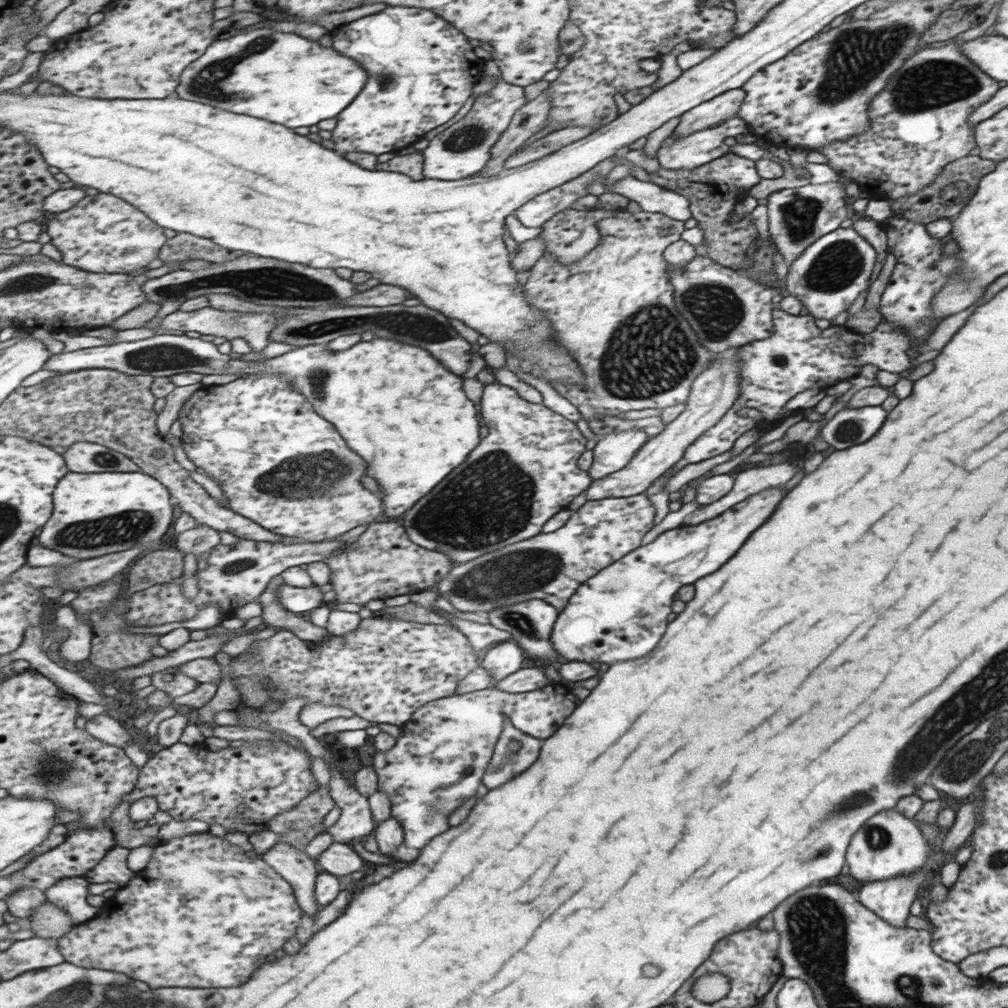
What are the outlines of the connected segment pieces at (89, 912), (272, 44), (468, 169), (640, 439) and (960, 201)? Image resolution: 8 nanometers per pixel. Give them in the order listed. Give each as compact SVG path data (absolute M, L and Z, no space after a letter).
M85 877L64 878L44 892L47 901L66 910L73 918L75 925L86 923L102 910L101 907L89 904L89 882Z
M261 28L214 42L209 54L193 62L181 76L181 86L177 87L181 98L265 118L294 129L339 118L368 84L368 71L355 58L345 58L333 48L323 48L297 34Z
M497 79L495 86L476 98L472 109L463 118L457 118L443 132L426 142L423 154L423 174L426 179L459 180L481 173L492 157L491 146L512 124L515 114L523 106L523 88Z
M634 428L610 432L598 437L592 449L591 468L587 470L591 475L591 482L611 472L620 471L647 439L647 435L642 430Z
M965 156L948 163L941 169L937 178L917 194L908 194L903 198L889 201L891 216L915 221L915 224L922 221L925 224L925 222L940 218L952 218L968 203L981 178L993 169L995 169L993 161L984 160L979 156Z

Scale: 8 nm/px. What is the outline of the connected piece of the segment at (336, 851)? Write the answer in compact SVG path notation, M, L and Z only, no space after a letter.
M346 843L332 844L321 856L317 864L321 870L337 876L347 876L363 868L363 858Z

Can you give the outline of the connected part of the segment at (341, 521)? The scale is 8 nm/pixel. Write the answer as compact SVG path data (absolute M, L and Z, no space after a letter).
M267 374L267 375L249 375L247 377L241 377L227 385L213 385L211 387L205 386L203 389L199 389L181 409L180 417L178 421L182 423L182 448L186 450L188 457L199 468L205 470L221 482L221 488L226 494L226 498L229 500L229 507L237 514L242 514L251 520L257 522L261 526L264 526L267 530L272 530L282 536L296 536L302 538L304 541L312 543L321 542L327 540L327 538L335 538L335 536L341 536L341 534L347 534L349 530L357 528L357 526L363 526L363 524L370 525L375 523L375 520L382 514L385 514L384 500L373 492L369 492L361 478L365 476L365 470L367 470L367 462L357 454L353 452L345 438L337 432L337 428L327 422L323 416L319 416L315 410L313 410L312 402L308 401L308 398L296 389L296 386L292 386L292 380L287 379L285 375L279 374Z

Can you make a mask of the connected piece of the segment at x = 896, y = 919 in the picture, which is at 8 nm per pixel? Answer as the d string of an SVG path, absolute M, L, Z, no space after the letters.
M925 871L893 877L887 881L867 882L861 886L858 897L873 914L891 926L905 927L909 918L909 906L917 896L917 888L923 878Z

